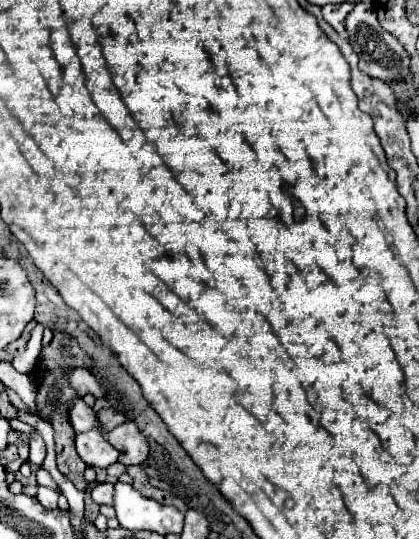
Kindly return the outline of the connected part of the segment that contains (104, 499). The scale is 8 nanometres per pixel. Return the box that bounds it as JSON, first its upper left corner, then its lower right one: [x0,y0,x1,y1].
[91,481,113,505]

